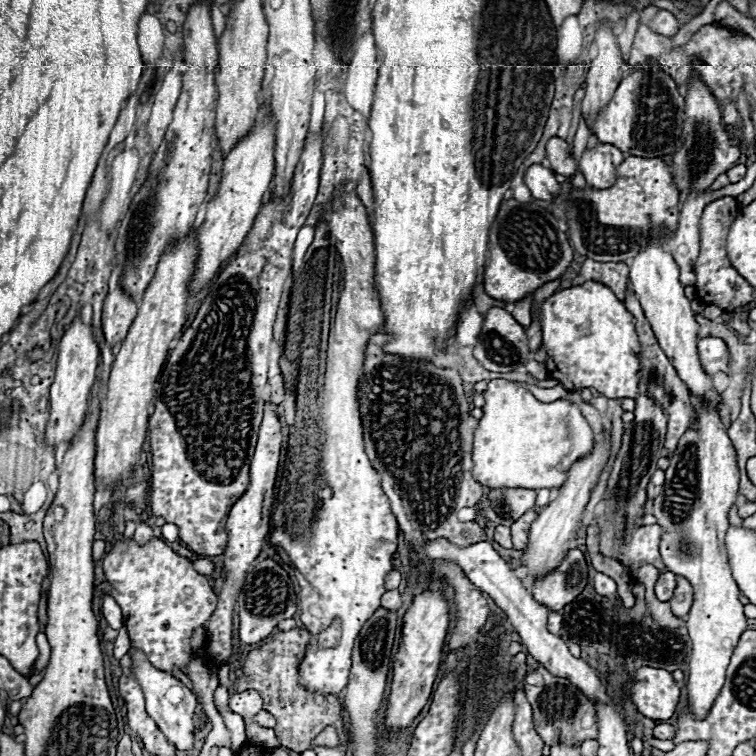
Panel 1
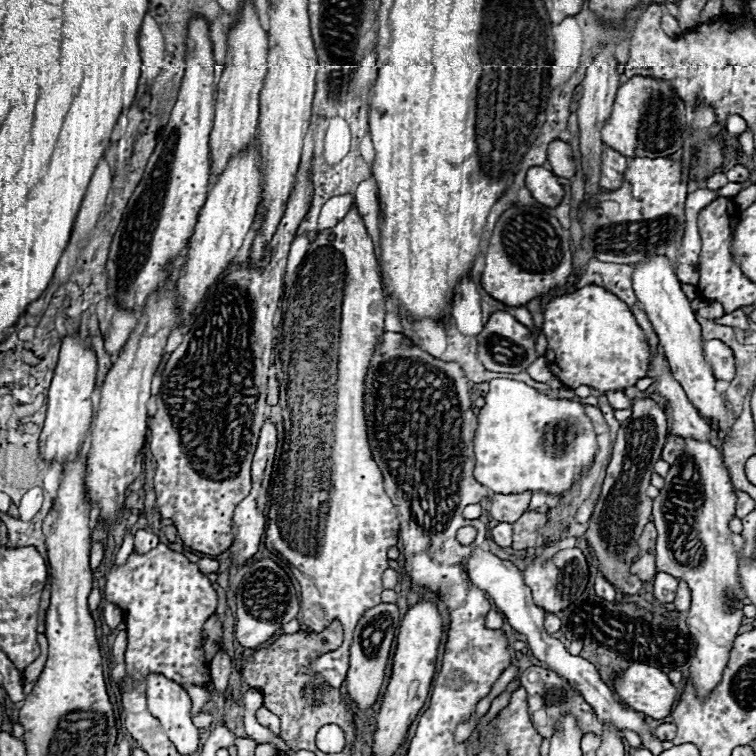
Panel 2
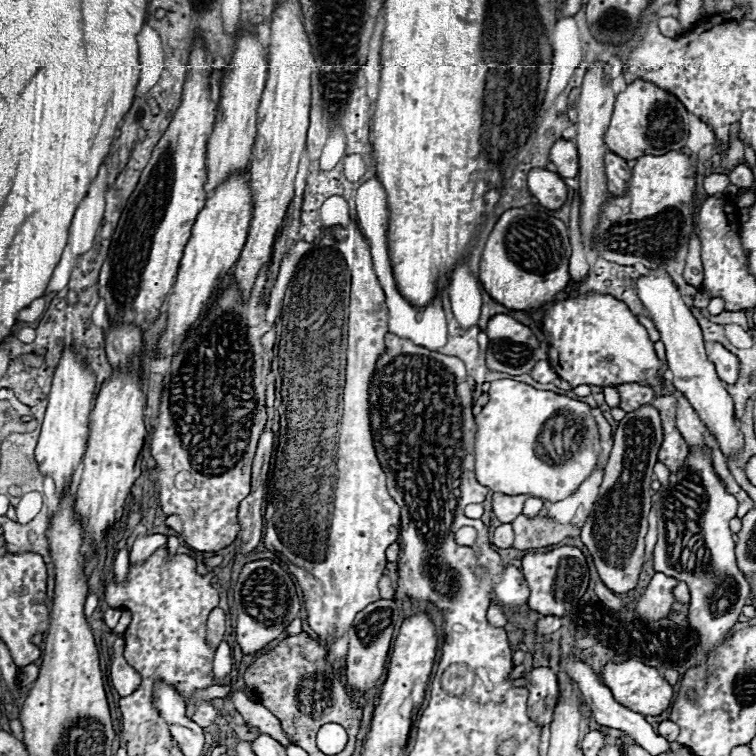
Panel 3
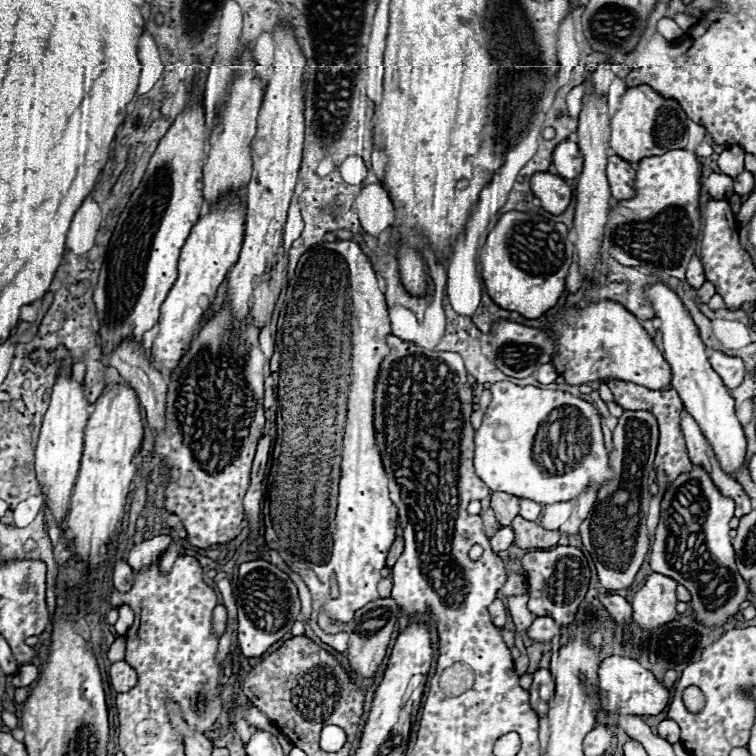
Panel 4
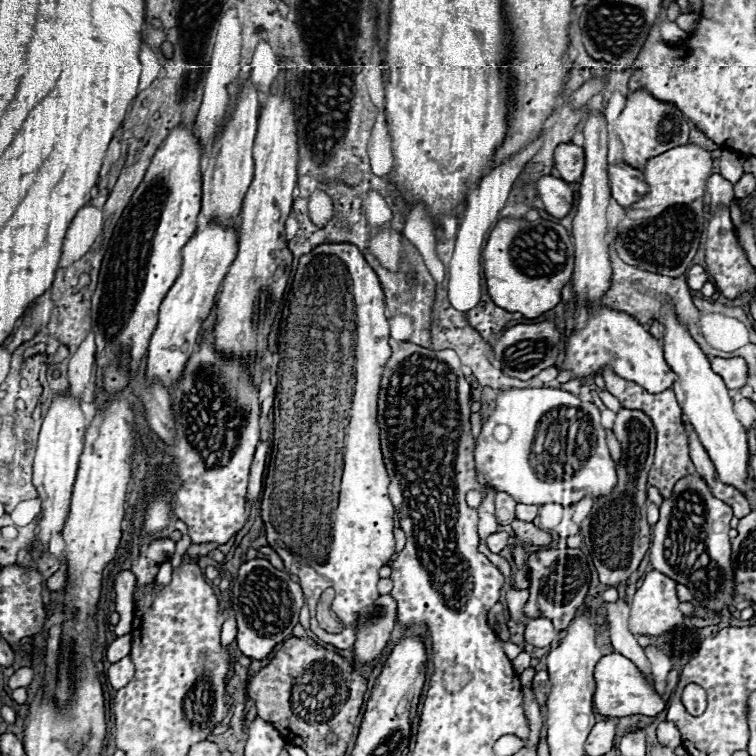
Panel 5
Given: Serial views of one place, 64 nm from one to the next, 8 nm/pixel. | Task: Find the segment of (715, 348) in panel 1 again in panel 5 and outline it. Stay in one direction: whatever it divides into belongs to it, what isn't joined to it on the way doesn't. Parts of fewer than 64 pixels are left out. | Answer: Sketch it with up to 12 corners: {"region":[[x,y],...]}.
{"region":[[710,358],[712,370],[730,390],[746,384],[742,358]]}

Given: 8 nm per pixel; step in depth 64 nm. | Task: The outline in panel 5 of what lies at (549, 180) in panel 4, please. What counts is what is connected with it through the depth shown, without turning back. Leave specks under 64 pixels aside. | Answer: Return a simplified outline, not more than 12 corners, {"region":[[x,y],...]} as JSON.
{"region":[[554,176],[536,182],[544,210],[564,218],[574,202],[568,182]]}

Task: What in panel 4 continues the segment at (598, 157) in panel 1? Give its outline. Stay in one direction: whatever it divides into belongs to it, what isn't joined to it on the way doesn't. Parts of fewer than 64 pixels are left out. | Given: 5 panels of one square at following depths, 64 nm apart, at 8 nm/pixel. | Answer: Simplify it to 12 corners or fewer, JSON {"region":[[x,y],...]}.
{"region":[[610,156],[608,182],[616,200],[634,196],[636,170]]}

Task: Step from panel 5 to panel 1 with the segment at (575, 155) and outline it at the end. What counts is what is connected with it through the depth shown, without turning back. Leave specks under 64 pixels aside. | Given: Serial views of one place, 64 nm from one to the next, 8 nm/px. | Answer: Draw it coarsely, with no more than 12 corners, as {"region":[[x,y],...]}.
{"region":[[550,138],[546,158],[556,174],[572,176],[576,162],[562,138]]}

